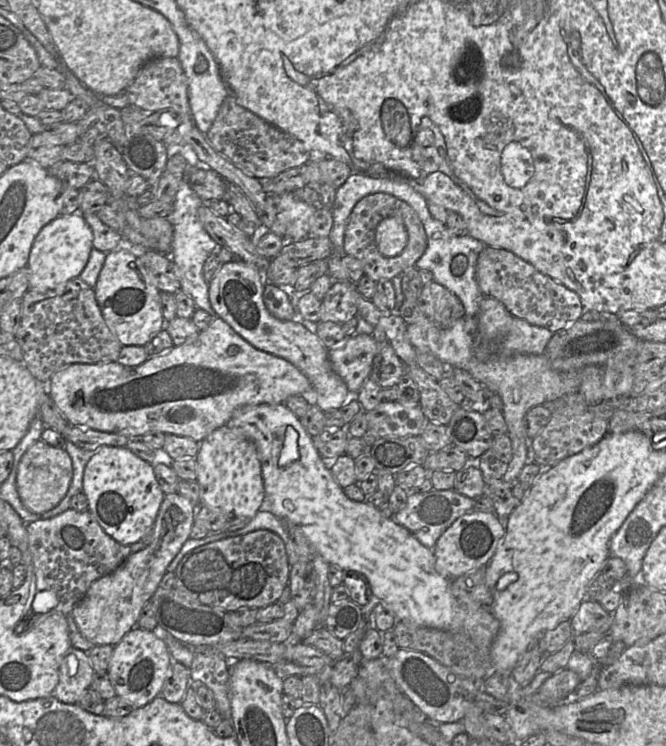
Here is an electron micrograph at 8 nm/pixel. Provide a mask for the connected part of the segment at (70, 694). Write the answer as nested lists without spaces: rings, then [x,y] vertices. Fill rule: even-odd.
[[[71,647],[62,657],[59,681],[53,696],[67,704],[78,704],[83,694],[91,688],[94,673],[88,654]]]

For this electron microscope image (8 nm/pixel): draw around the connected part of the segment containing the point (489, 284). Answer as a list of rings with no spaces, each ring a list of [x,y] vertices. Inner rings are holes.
[[[486,246],[479,254],[476,265],[476,281],[481,293],[500,301],[515,318],[546,328],[555,333],[581,319],[584,307],[580,297],[564,285],[539,272],[534,266],[509,250]]]

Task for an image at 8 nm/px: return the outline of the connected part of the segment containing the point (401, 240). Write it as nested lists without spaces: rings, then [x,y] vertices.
[[[399,217],[383,219],[375,231],[375,241],[379,252],[386,257],[399,255],[407,245],[408,234]]]

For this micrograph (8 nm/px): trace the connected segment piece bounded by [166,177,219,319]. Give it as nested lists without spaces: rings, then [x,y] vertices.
[[[183,177],[174,200],[173,212],[166,218],[173,227],[171,260],[174,272],[179,279],[180,287],[196,304],[197,308],[208,312],[213,319],[219,317],[209,301],[208,284],[203,276],[203,266],[207,258],[218,248],[218,244],[210,237],[199,219],[199,208],[204,202],[190,187]]]

